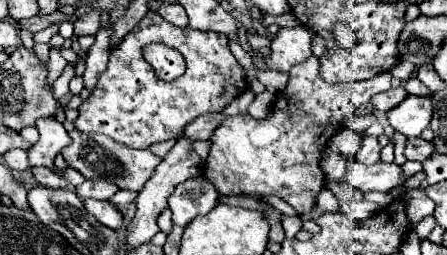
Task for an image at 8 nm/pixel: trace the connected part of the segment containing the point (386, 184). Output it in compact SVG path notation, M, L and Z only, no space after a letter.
M349 162L349 170L343 180L361 192L371 192L371 190L389 192L401 180L401 166L385 162L363 166L359 162Z

